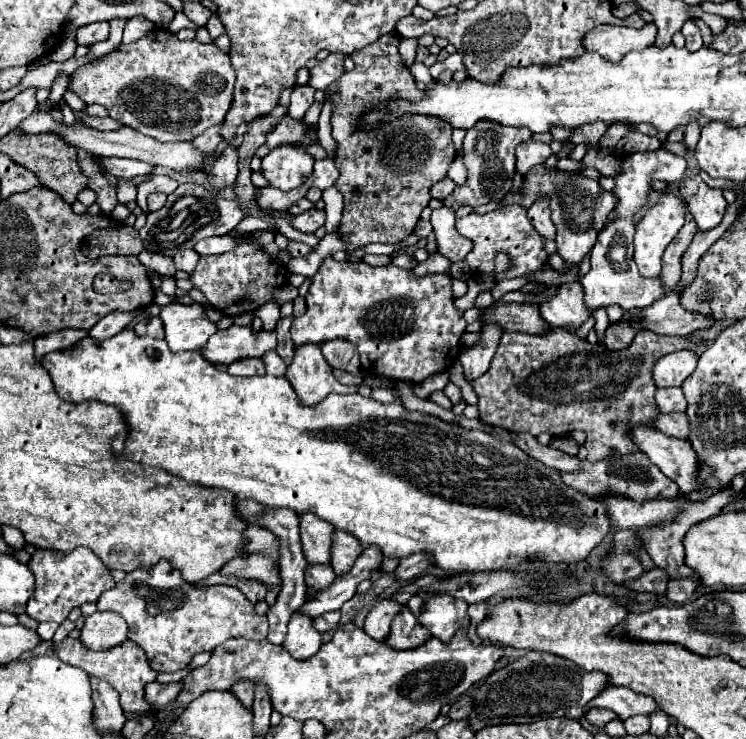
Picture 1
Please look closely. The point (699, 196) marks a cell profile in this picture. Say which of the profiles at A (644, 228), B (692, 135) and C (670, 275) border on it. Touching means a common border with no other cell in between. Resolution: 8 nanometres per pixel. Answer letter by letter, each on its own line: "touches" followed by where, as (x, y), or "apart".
A: touches (684, 201)
B: apart
C: touches (692, 217)

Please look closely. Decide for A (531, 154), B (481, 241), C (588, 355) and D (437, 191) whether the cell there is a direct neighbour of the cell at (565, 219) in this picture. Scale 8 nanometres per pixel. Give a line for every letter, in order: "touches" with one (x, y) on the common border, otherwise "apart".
A: touches (533, 167)
B: touches (517, 203)
C: apart
D: apart

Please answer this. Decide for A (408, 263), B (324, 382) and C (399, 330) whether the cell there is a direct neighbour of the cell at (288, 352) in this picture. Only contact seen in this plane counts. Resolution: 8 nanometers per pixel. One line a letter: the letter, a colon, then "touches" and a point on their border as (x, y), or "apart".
A: apart
B: touches (292, 358)
C: touches (290, 334)

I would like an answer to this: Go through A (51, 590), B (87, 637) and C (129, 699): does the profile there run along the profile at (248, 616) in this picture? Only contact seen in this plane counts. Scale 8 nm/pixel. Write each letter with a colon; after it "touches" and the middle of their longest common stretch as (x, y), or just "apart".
A: touches (105, 591)
B: touches (120, 615)
C: touches (146, 654)

